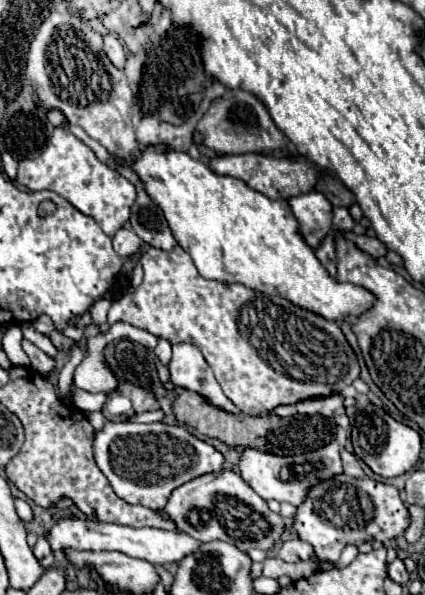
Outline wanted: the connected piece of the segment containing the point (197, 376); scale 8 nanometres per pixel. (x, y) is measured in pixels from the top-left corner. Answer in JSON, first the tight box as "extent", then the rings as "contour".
{"extent":[169,343,239,413],"contour":[[[191,343],[173,345],[173,359],[169,363],[171,381],[177,387],[193,391],[205,397],[213,407],[219,407],[227,413],[239,413],[239,409],[225,397],[221,391],[211,367],[203,359],[201,351]]]}

